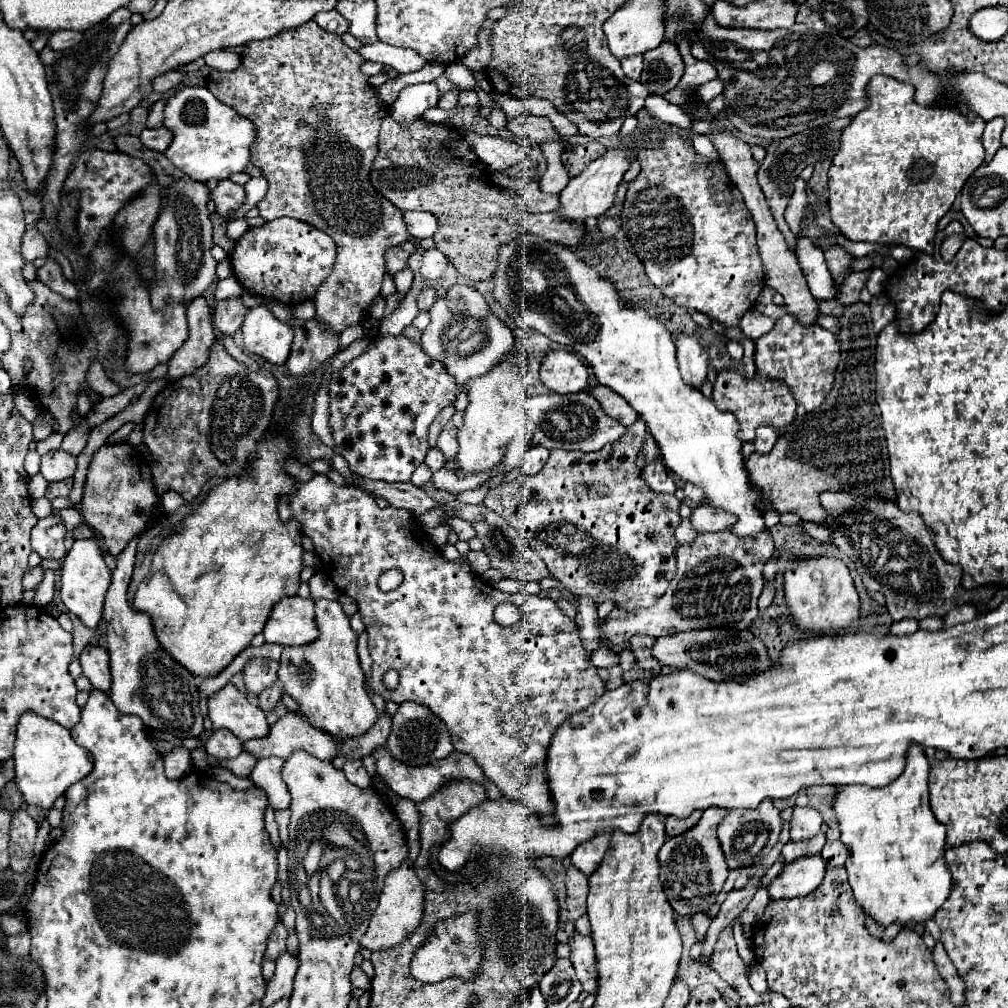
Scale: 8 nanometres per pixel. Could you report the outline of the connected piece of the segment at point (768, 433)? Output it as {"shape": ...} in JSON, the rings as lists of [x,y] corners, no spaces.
{"shape":[[[759,426],[759,430],[755,432],[755,440],[753,440],[755,452],[759,452],[759,454],[771,452],[777,438],[779,438],[779,430],[775,430],[773,426]]]}

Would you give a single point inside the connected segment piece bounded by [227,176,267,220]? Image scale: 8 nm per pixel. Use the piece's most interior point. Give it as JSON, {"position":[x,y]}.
{"position":[256,187]}

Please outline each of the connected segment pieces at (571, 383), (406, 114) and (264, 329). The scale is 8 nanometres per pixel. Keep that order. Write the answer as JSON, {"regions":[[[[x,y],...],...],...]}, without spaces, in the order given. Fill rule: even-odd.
{"regions":[[[[557,350],[547,352],[541,362],[541,382],[557,394],[575,394],[587,388],[587,366],[577,354]]],[[[435,82],[407,86],[399,92],[399,98],[391,104],[391,118],[395,118],[403,126],[409,126],[427,108],[435,108],[437,102],[439,102],[439,90]]],[[[267,306],[247,310],[241,326],[243,344],[251,354],[265,358],[271,364],[285,364],[291,352],[293,326],[277,320]]]]}

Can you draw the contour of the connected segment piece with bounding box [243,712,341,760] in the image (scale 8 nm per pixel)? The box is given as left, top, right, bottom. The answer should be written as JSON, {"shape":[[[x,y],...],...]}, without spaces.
{"shape":[[[289,712],[289,714],[281,716],[281,718],[271,726],[269,736],[265,736],[265,738],[255,738],[255,740],[247,740],[247,742],[243,742],[243,748],[245,748],[245,752],[253,754],[257,760],[267,758],[267,756],[277,756],[277,758],[287,760],[287,758],[291,756],[291,752],[295,752],[295,750],[305,750],[307,754],[313,754],[313,756],[319,758],[319,760],[333,760],[335,754],[337,754],[339,744],[341,744],[341,742],[335,740],[333,736],[325,734],[323,730],[315,730],[311,724],[307,724],[307,720],[301,718],[297,712]]]}

